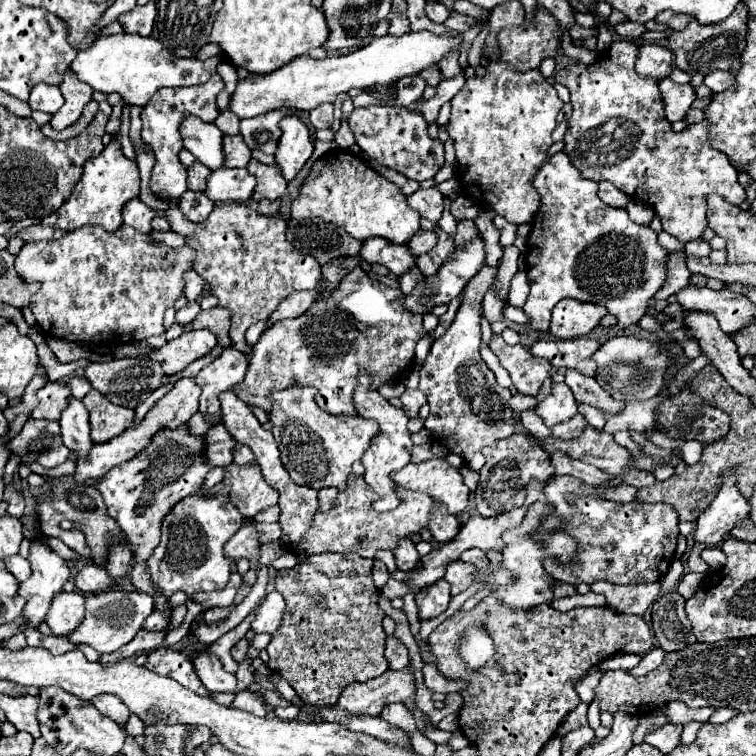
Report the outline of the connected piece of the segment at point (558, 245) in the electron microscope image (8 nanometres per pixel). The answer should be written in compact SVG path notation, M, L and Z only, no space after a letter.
M560 151L554 153L538 171L534 187L542 195L540 211L534 215L532 229L526 241L526 269L530 281L530 295L524 303L524 311L530 317L530 327L546 331L550 323L550 311L560 299L578 299L596 303L608 309L610 315L618 319L618 327L626 329L638 325L646 315L650 299L662 287L666 277L666 249L660 247L658 235L650 225L638 225L628 217L626 209L608 207L600 197L596 183L580 177L578 169L572 165L572 159Z

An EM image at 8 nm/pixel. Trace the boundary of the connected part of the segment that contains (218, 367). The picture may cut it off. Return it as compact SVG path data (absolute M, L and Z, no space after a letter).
M226 347L216 361L206 365L196 375L196 381L202 385L200 411L218 415L220 413L218 395L240 383L240 379L244 379L246 367L248 367L248 355L234 347Z

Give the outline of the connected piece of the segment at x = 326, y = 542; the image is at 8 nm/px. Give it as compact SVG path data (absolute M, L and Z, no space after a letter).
M350 475L348 477L348 491L340 493L336 489L320 489L320 509L316 513L316 519L304 535L304 543L300 543L296 555L300 561L300 555L316 555L324 551L332 553L356 553L360 557L372 559L378 549L396 549L398 541L404 537L412 537L416 533L422 533L422 529L430 527L430 515L434 511L436 501L430 499L424 493L404 491L400 487L400 495L404 495L404 503L400 507L380 515L372 509L372 489L364 489L364 479Z

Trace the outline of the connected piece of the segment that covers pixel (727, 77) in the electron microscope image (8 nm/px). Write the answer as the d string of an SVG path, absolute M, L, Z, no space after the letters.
M714 71L704 77L704 85L708 85L712 91L724 91L732 85L732 81L734 81L732 71Z

